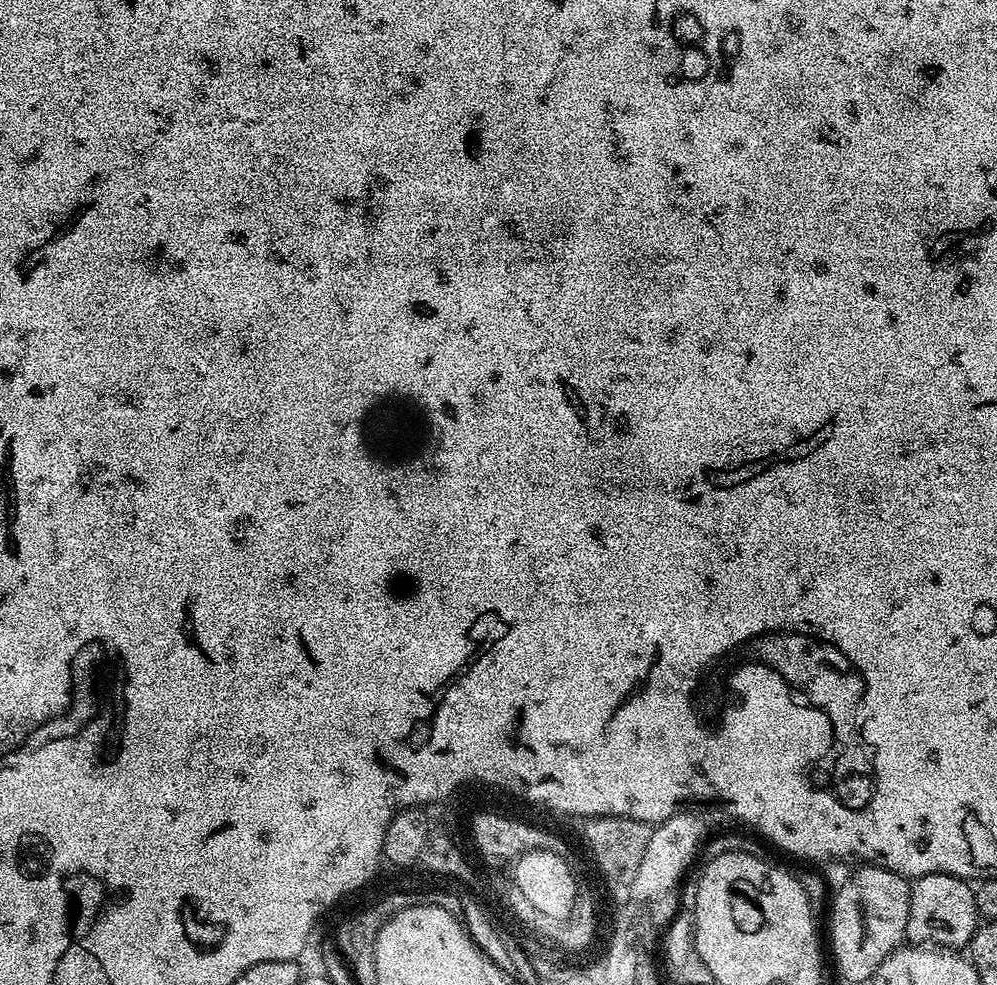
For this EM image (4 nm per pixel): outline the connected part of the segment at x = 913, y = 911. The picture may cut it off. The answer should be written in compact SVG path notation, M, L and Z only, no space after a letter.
M926 874L915 877L911 885L910 914L906 922L907 939L912 942L927 942L945 950L960 950L971 945L972 936L978 927L974 888L967 880L950 874Z

